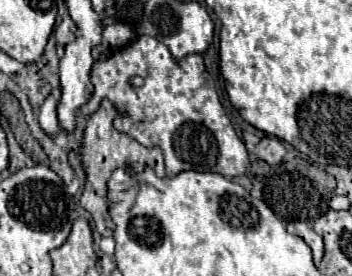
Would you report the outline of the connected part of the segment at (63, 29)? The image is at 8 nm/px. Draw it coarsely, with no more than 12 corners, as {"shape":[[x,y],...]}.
{"shape":[[64,17],[54,31],[56,45],[74,39],[74,21]]}

